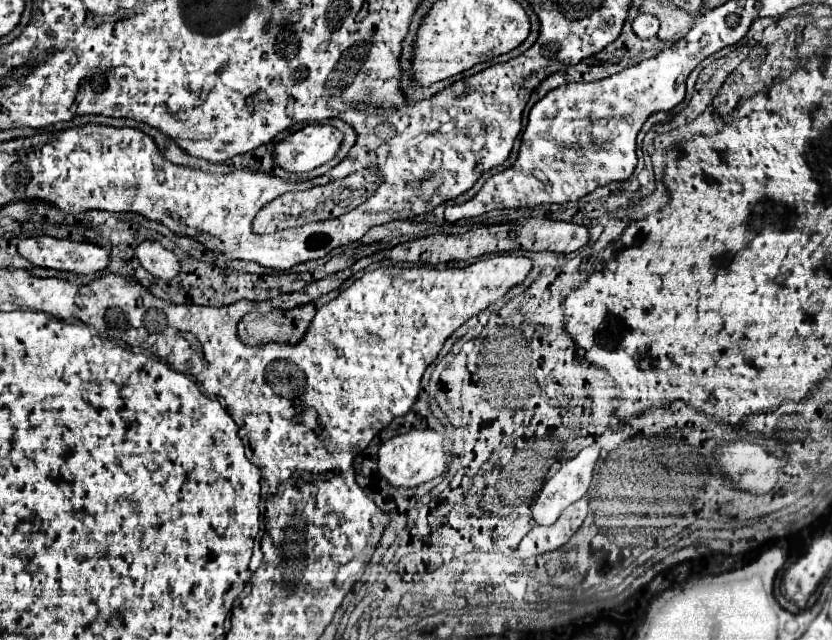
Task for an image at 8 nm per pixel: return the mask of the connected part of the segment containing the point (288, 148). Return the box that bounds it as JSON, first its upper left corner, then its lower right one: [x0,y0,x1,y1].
[273,125,343,173]

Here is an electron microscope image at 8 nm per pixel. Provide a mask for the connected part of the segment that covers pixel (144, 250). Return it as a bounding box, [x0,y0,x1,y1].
[135,241,181,279]

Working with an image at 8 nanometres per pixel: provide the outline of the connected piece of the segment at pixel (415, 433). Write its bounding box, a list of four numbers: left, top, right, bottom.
[377,428,447,488]

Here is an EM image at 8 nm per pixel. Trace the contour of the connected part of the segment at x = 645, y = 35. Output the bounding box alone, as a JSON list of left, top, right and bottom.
[633,13,659,39]

